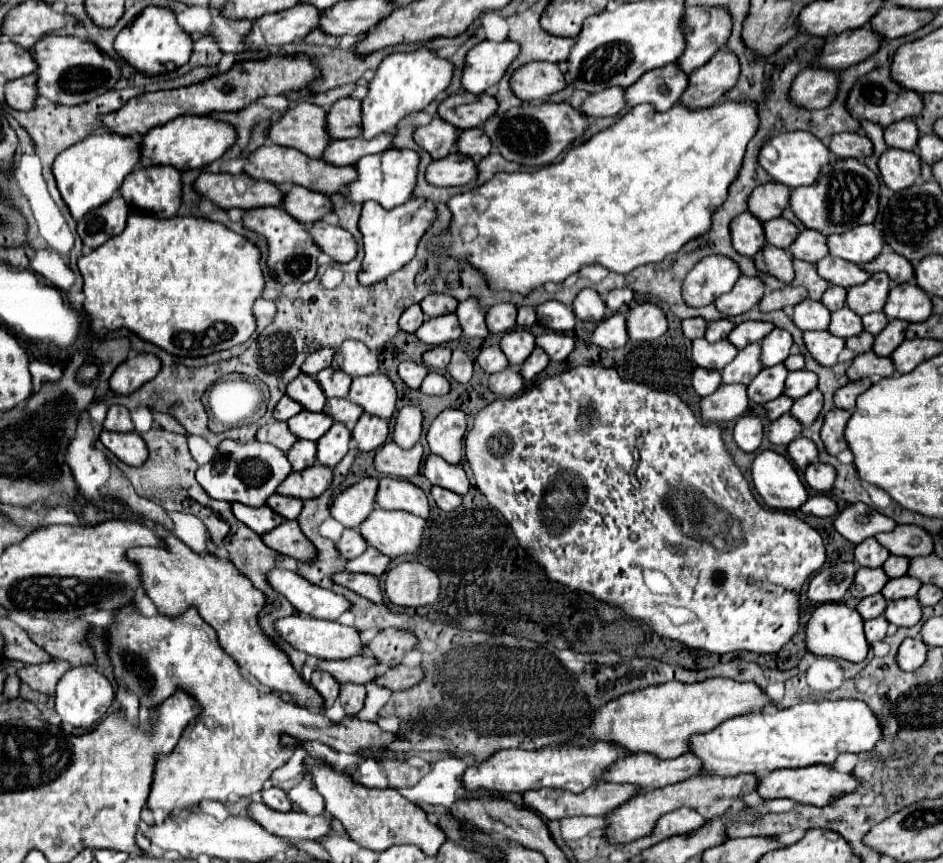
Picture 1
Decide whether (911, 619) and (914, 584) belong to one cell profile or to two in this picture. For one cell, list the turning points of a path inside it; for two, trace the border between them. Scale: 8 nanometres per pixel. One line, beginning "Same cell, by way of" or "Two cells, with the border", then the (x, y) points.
Two cells, with the border (887, 602), (895, 601), (896, 599), (905, 599), (908, 597), (916, 598)

